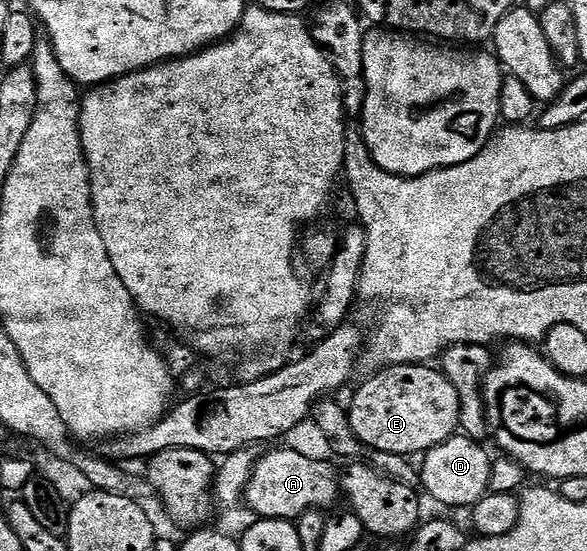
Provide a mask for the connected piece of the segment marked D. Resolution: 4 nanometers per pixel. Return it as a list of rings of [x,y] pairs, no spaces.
[[[455,434],[443,444],[437,444],[421,457],[422,484],[426,487],[425,495],[438,504],[447,504],[450,508],[465,508],[478,503],[490,492],[490,462],[491,453],[482,449],[483,445],[477,440],[470,439],[465,434]]]

